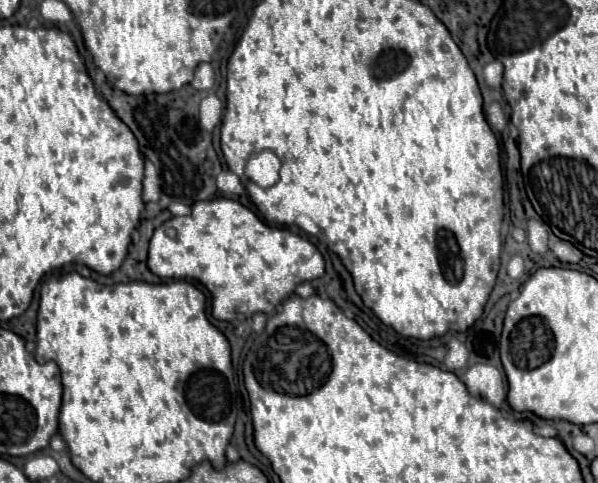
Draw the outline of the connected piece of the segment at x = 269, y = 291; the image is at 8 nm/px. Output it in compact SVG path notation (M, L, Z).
M233 199L199 201L191 215L173 217L155 229L149 243L149 269L159 277L195 279L213 295L213 317L243 321L253 313L273 313L299 283L323 277L325 261L317 247L297 233L263 223Z

